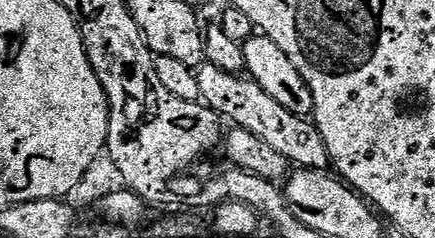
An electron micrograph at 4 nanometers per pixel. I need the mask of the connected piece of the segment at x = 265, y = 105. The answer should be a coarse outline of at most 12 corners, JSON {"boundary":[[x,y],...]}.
{"boundary":[[207,61],[195,68],[204,106],[266,141],[289,164],[329,166],[311,118],[262,85]]}

